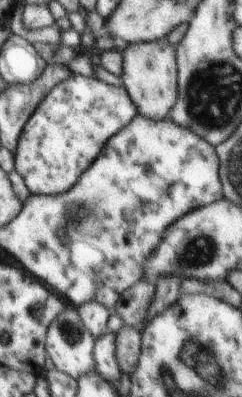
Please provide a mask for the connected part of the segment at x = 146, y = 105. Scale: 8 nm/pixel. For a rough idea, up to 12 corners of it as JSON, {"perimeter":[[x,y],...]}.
{"perimeter":[[130,44],[121,78],[138,115],[169,118],[177,98],[175,47]]}

